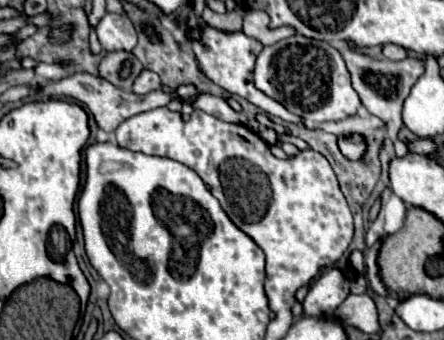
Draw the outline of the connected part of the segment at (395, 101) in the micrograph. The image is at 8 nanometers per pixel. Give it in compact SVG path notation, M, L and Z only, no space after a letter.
M350 48L342 50L344 62L348 66L348 72L352 74L352 86L356 90L356 94L360 96L362 104L366 106L366 110L374 116L378 116L380 120L386 122L388 126L388 136L396 142L398 130L402 128L402 104L410 94L410 88L416 84L416 80L424 74L424 60L420 58L406 58L402 62L394 62L394 60L372 60L364 54L352 52Z

